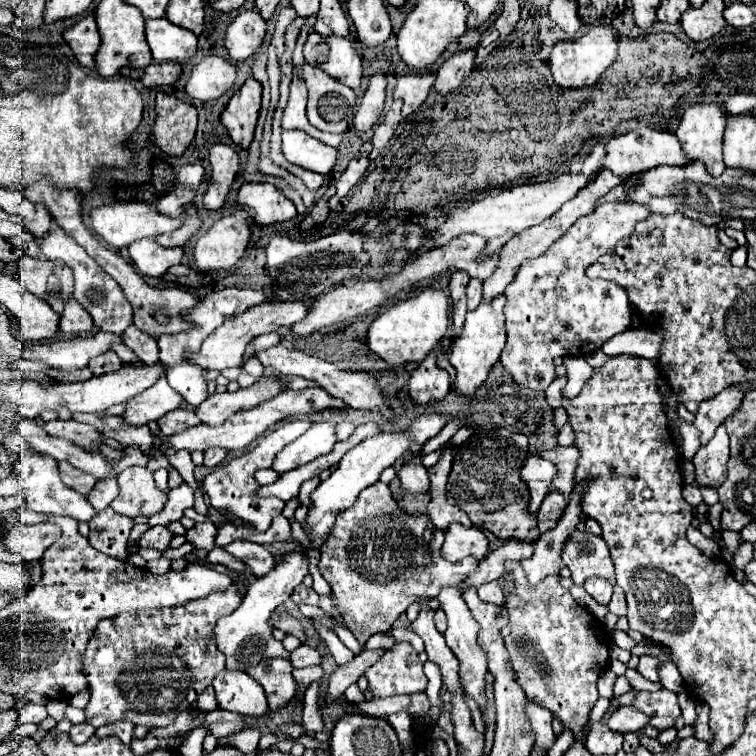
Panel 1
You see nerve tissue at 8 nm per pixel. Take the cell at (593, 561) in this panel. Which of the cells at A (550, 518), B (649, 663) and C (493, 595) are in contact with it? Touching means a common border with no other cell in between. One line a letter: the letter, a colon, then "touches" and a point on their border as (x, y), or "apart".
A: apart
B: apart
C: apart

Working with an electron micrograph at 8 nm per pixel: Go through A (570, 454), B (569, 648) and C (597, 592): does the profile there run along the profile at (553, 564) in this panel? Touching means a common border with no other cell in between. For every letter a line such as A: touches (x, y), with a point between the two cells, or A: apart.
A: touches (570, 496)
B: touches (528, 578)
C: apart

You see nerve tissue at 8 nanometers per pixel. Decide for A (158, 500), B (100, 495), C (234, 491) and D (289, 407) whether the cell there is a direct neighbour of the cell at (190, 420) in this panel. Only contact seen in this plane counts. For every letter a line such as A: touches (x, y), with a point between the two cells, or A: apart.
A: apart
B: apart
C: apart
D: touches (184, 429)

